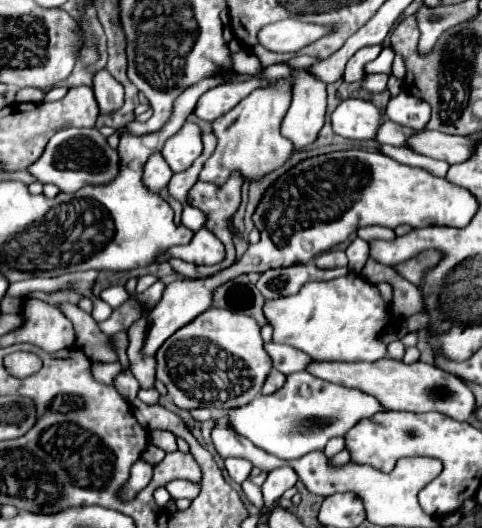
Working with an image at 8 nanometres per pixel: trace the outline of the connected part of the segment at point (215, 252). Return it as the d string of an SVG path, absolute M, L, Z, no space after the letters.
M202 228L202 230L194 232L190 244L174 246L174 248L158 254L154 264L168 262L170 258L180 258L180 260L186 260L192 264L214 264L224 258L224 246L212 232Z

